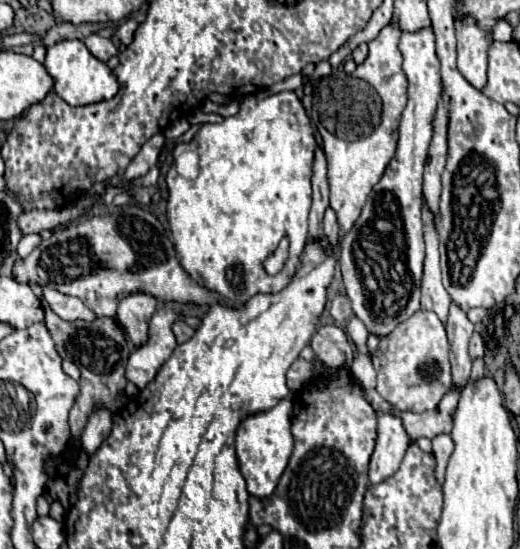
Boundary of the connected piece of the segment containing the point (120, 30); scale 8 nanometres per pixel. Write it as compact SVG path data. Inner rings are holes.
M126 20L124 24L120 24L118 28L116 28L116 36L118 36L118 40L124 44L124 46L130 46L132 44L132 40L134 40L134 32L136 32L136 28L138 28L138 24L136 24L136 20Z

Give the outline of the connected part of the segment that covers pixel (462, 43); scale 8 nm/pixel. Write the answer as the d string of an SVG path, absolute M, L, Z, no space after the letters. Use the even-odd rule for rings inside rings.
M456 10L456 38L458 38L458 70L474 86L484 88L488 50L492 46L492 34L486 32L474 16Z

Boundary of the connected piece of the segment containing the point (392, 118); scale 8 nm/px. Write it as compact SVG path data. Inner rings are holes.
M386 26L378 34L376 40L368 44L370 54L366 62L358 64L352 74L346 74L342 68L332 70L330 76L322 78L316 86L318 90L318 132L322 136L322 148L328 160L328 184L330 184L330 208L338 216L338 238L346 236L350 228L356 224L366 196L372 192L374 184L382 178L382 172L386 170L388 162L392 160L396 152L396 126L402 106L406 104L406 76L402 72L402 54L398 50L398 38L400 30L396 26Z

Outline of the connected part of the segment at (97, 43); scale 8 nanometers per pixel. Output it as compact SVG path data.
M98 34L88 36L88 38L84 40L84 44L86 44L86 48L88 48L98 60L102 60L102 62L108 62L112 56L118 54L118 48L114 46L114 42L112 42L110 38L102 38L102 36L98 36Z

